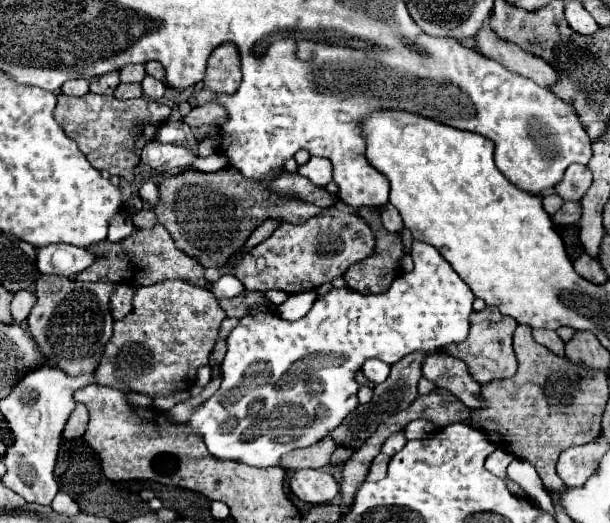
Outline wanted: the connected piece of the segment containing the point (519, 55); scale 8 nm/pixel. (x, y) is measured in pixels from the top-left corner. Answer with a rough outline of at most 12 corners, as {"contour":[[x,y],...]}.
{"contour":[[486,23],[476,51],[548,87],[558,79],[544,59],[500,39]]}

